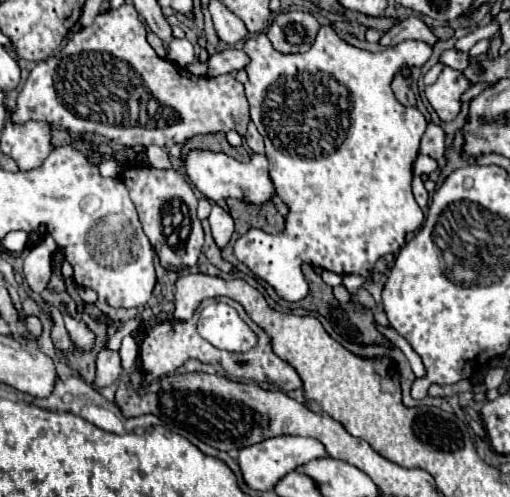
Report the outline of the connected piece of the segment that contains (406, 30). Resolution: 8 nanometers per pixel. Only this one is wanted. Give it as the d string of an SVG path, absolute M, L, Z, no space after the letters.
M413 16L395 24L391 30L387 30L381 36L383 46L389 46L389 44L395 46L395 44L401 44L405 40L419 40L419 42L425 42L425 44L433 46L437 42L437 36L419 18L413 18Z

